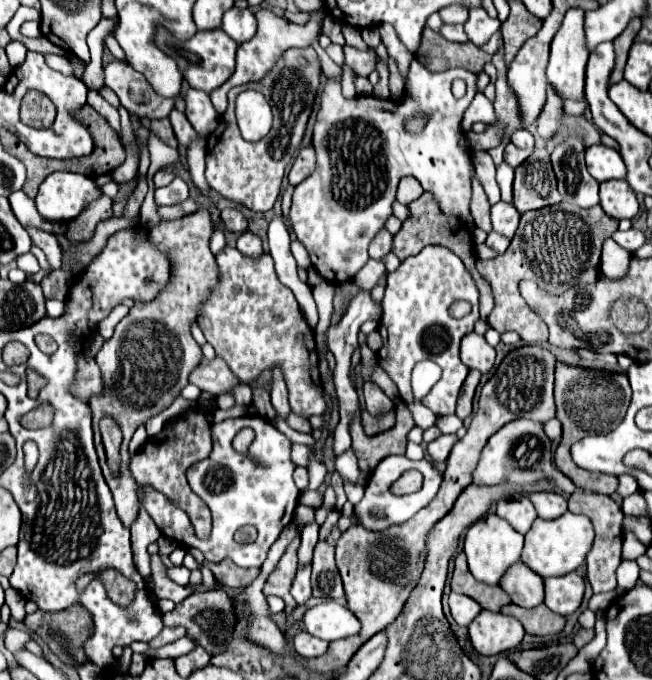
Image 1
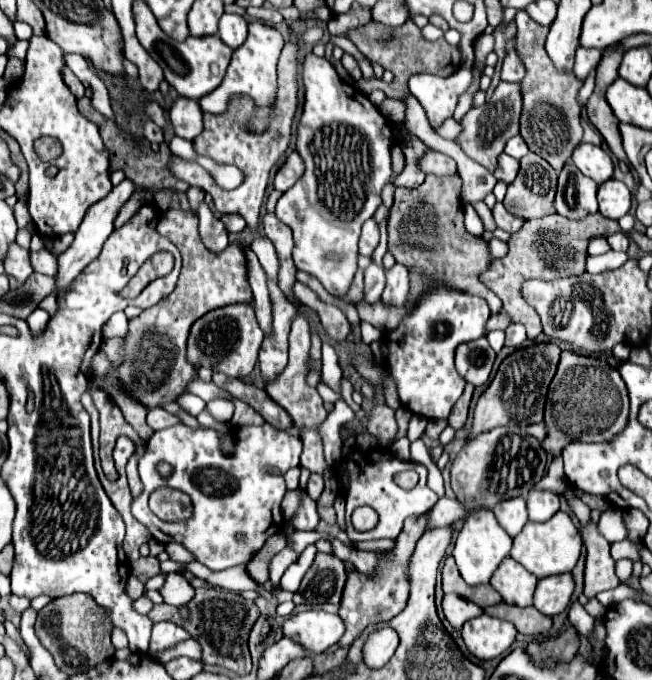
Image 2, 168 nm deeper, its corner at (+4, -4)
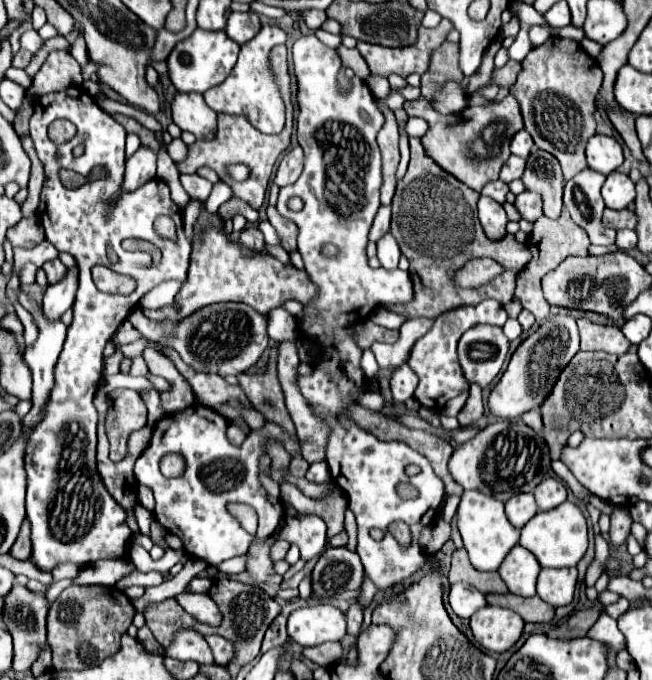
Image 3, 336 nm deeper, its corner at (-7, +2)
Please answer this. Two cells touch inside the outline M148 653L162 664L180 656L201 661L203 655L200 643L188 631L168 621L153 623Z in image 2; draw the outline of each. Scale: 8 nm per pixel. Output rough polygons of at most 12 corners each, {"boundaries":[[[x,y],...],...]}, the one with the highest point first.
{"boundaries":[[[168,621],[153,623],[148,653],[155,657],[188,639]],[[194,638],[182,641],[154,657],[167,663],[185,656],[201,661],[203,651]]]}

